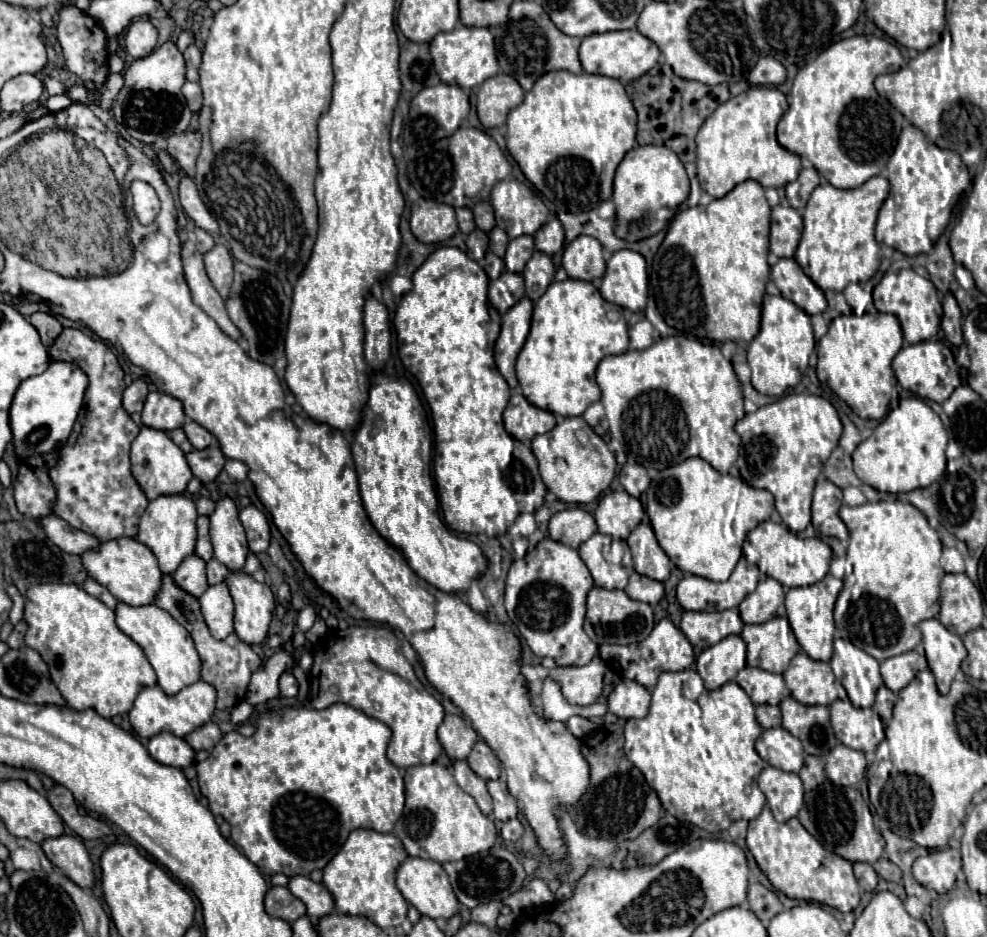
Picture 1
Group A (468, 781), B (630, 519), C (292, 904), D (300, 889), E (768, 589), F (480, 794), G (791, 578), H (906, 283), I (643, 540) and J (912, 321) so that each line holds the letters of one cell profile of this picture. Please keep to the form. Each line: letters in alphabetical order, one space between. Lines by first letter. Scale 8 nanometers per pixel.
A F
B
C
D
E
G
H J
I

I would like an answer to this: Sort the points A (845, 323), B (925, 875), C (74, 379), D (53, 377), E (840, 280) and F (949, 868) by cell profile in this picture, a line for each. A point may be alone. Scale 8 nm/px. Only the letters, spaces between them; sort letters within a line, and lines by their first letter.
A
B F
C D
E

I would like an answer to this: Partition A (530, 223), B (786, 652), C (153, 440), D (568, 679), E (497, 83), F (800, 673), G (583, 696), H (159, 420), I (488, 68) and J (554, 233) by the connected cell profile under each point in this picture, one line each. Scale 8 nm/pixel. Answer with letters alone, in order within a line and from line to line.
A
B
C
D G
E
F
H
I
J

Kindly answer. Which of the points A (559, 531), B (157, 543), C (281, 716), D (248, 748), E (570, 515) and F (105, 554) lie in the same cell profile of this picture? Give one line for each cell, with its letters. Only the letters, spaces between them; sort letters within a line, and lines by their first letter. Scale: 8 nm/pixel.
A E
B
C D
F

